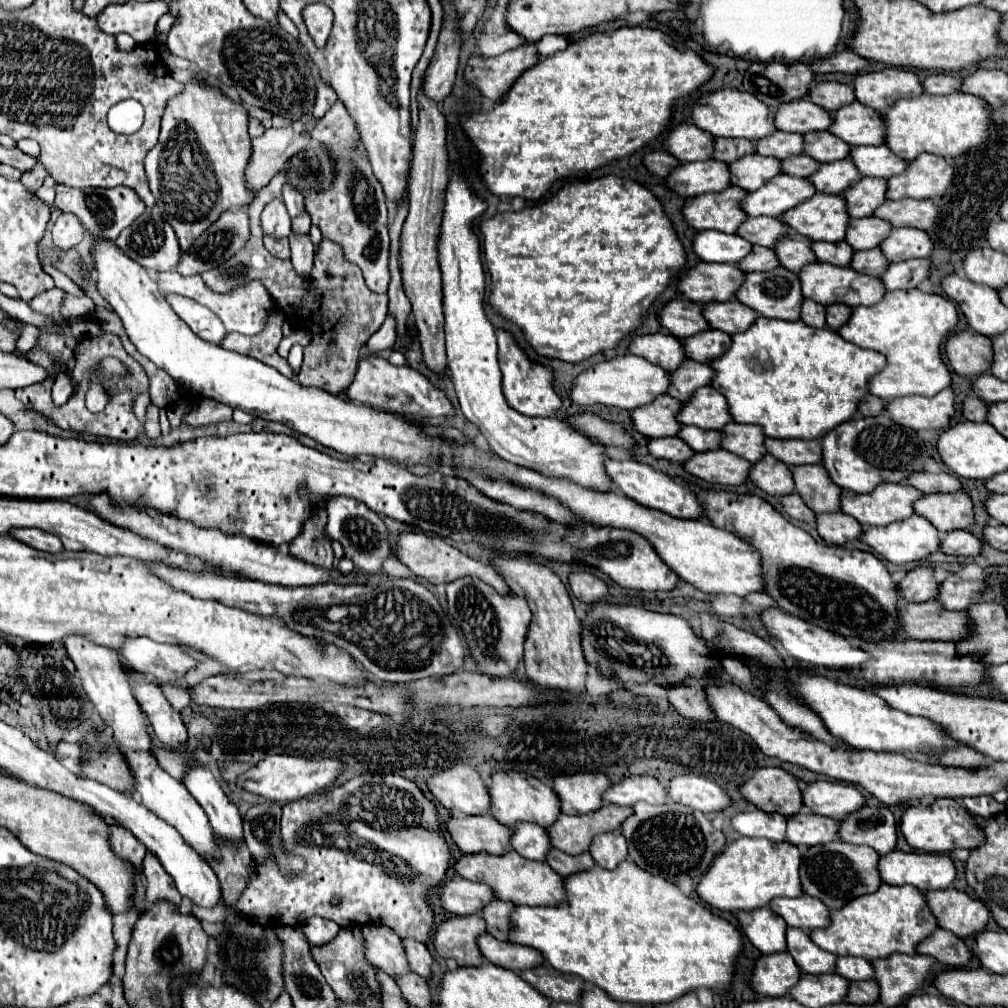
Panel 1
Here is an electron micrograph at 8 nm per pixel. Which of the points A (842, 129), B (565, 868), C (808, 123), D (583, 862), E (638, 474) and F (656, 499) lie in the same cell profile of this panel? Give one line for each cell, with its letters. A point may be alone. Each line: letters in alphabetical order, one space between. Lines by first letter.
A
B D
C
E F

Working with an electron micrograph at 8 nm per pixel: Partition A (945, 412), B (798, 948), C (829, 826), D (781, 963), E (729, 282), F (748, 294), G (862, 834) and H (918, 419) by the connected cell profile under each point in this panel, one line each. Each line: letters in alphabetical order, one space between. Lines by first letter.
A H
B
C
D
E
F
G

